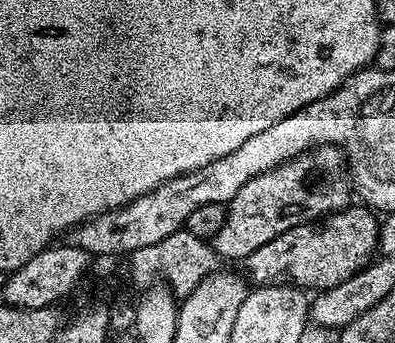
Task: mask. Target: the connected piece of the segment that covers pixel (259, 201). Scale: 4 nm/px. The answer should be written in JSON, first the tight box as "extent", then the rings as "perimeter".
{"extent":[213,145,353,262],"perimeter":[[[318,145],[245,183],[227,205],[227,218],[213,239],[215,252],[224,262],[242,262],[257,247],[265,247],[277,235],[301,225],[322,221],[353,201],[347,158],[335,145]]]}

